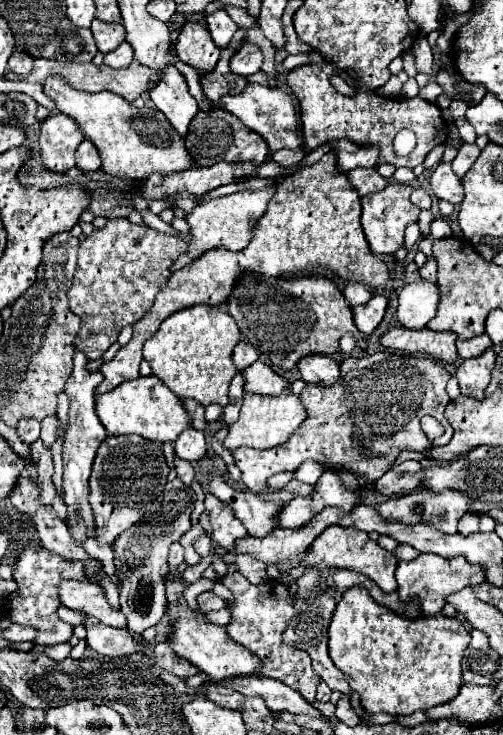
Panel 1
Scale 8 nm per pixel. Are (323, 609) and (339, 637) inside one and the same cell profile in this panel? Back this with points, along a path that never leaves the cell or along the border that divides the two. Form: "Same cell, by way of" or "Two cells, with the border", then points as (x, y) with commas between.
Two cells, with the border (337, 601), (336, 611), (332, 616), (328, 630), (329, 655), (332, 662), (344, 673), (351, 691)

